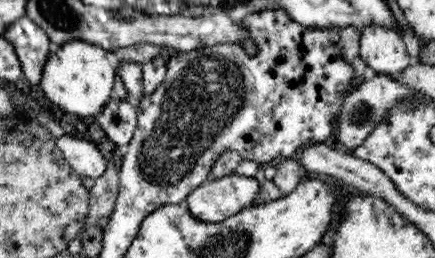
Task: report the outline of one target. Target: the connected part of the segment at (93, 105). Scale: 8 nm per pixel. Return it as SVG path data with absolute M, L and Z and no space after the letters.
M70 41L58 49L56 46L52 46L52 54L45 63L40 87L53 103L62 107L66 112L81 117L98 115L100 111L103 111L103 107L107 105L109 99L114 96L113 85L118 63L119 60L113 52L105 51L102 47L85 43L85 41Z

